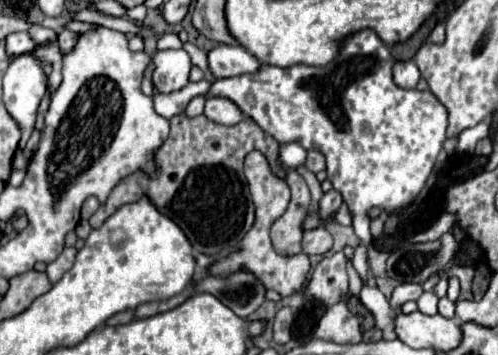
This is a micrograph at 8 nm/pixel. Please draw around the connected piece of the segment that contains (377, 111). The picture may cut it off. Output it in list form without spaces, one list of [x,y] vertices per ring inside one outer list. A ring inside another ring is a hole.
[[[361,30],[361,32],[357,32],[357,34],[353,34],[353,36],[349,36],[349,38],[345,38],[343,40],[343,44],[341,44],[341,52],[339,52],[339,56],[333,60],[333,62],[329,62],[327,66],[307,66],[307,64],[295,64],[295,66],[291,66],[289,70],[285,70],[285,68],[279,68],[279,66],[271,66],[271,64],[263,64],[257,72],[253,72],[253,74],[241,74],[241,76],[233,76],[233,78],[217,78],[215,82],[211,82],[211,88],[209,88],[209,94],[207,96],[225,96],[225,98],[229,98],[231,102],[235,102],[239,108],[241,108],[241,112],[247,116],[247,118],[251,118],[263,132],[267,132],[267,134],[271,134],[279,144],[289,144],[289,142],[299,142],[305,150],[319,150],[325,158],[327,158],[327,178],[331,180],[331,184],[333,184],[333,188],[335,190],[339,190],[341,194],[343,194],[343,200],[345,200],[345,204],[349,206],[349,210],[351,210],[351,214],[353,214],[353,228],[355,228],[355,234],[357,234],[357,238],[359,238],[359,246],[355,248],[355,254],[353,254],[353,266],[355,266],[355,270],[359,272],[359,276],[363,278],[363,282],[365,282],[365,278],[367,278],[367,246],[369,246],[369,242],[371,242],[371,234],[369,234],[369,218],[367,218],[367,210],[369,208],[373,208],[373,206],[383,206],[385,208],[385,212],[391,212],[393,208],[399,208],[399,206],[405,206],[405,204],[409,204],[419,192],[421,192],[421,188],[425,186],[425,182],[427,182],[427,178],[429,178],[429,174],[431,174],[431,170],[433,170],[433,164],[435,164],[435,158],[437,158],[437,154],[441,152],[441,148],[443,148],[443,140],[445,140],[445,128],[447,128],[447,112],[445,112],[445,106],[427,90],[427,92],[419,92],[419,90],[403,90],[403,88],[397,88],[395,84],[393,84],[393,78],[391,78],[391,64],[395,64],[395,60],[393,60],[393,56],[391,56],[391,50],[389,50],[389,46],[387,44],[383,44],[379,38],[377,38],[377,34],[373,32],[373,30]]]

